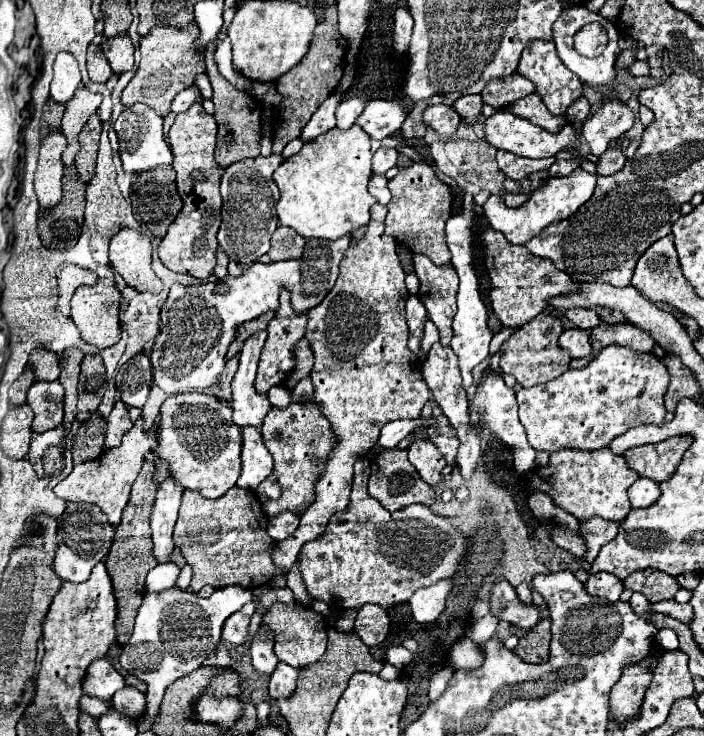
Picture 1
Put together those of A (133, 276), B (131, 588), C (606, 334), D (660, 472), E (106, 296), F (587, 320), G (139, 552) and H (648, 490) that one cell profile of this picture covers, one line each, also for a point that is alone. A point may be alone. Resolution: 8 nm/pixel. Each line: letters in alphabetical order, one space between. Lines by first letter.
A
B G
C
D
E
F
H

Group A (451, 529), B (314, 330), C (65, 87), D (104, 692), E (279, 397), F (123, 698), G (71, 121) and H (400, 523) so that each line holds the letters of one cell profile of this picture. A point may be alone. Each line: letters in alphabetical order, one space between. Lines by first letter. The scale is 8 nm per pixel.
A H
B
C
D
E
F
G

